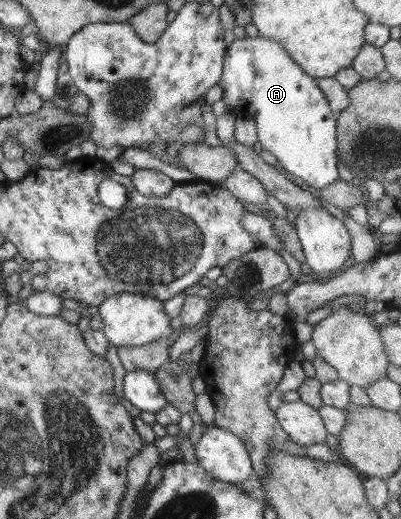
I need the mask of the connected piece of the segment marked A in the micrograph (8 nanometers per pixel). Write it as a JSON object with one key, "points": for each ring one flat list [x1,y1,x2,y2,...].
{"points":[[259,36,235,38,226,48,223,75,218,84,225,92,222,100,229,105,231,113,236,117,251,117,256,121,258,141,262,149,275,155,289,177,303,186,318,189,327,188,339,179,336,154,337,114,331,109,325,94,317,86,317,80,307,76,279,42,267,38,261,39]]}

